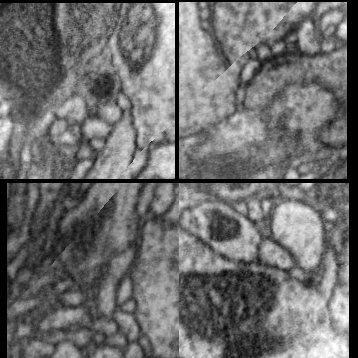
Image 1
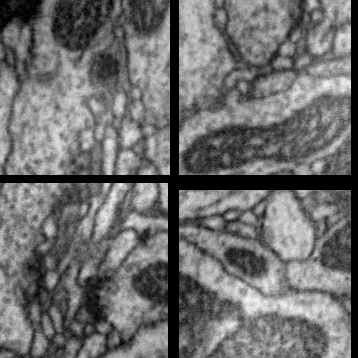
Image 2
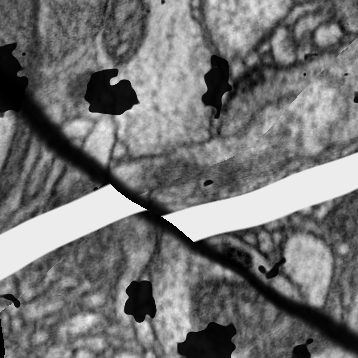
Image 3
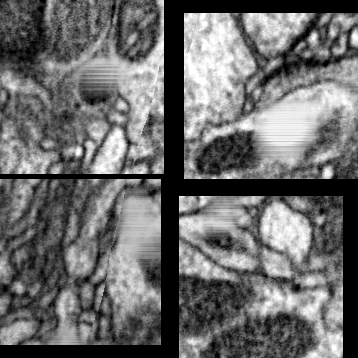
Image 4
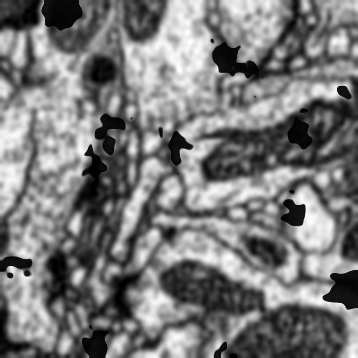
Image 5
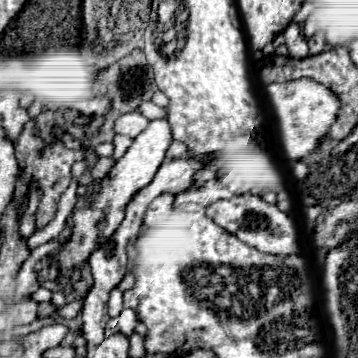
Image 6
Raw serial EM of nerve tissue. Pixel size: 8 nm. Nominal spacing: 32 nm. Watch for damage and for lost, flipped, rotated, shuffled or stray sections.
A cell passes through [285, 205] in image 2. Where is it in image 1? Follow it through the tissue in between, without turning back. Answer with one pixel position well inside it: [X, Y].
[298, 227]

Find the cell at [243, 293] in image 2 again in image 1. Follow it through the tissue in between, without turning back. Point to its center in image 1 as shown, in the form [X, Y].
[227, 320]

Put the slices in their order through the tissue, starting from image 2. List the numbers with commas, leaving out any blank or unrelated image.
2, 5, 4, 6, 3, 1

